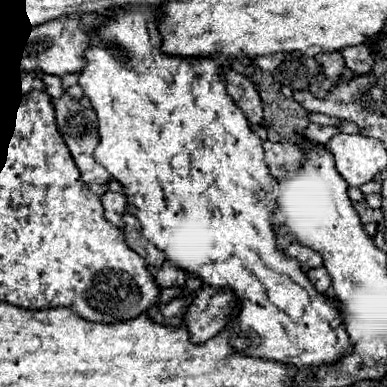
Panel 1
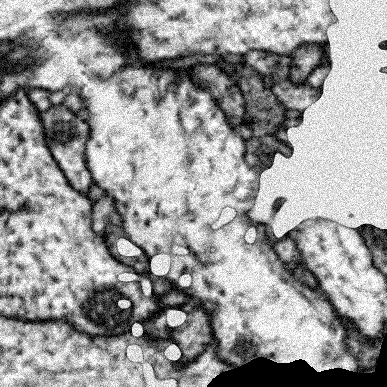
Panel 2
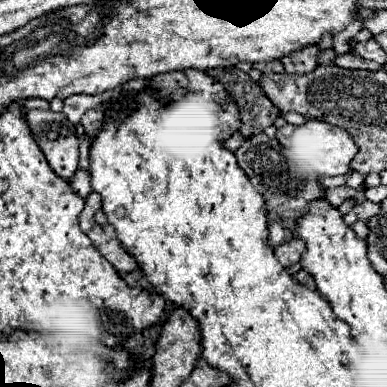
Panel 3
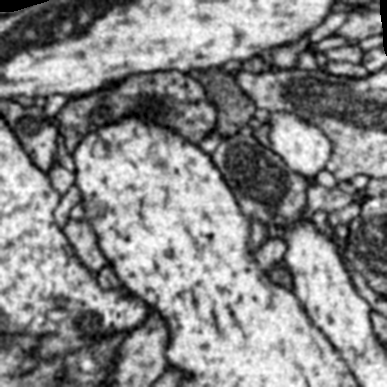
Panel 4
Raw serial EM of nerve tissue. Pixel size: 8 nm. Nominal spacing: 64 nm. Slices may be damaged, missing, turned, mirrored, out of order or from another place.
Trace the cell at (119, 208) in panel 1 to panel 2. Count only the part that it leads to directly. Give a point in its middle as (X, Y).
(102, 209)

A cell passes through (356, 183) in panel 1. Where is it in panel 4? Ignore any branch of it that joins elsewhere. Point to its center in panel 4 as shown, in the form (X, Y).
(305, 150)

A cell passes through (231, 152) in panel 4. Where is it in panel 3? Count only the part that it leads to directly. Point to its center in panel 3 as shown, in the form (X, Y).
(289, 186)

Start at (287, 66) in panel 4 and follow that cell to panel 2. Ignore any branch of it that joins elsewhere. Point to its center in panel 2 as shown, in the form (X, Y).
(304, 61)

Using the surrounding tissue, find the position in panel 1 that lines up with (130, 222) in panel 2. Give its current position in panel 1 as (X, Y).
(140, 213)

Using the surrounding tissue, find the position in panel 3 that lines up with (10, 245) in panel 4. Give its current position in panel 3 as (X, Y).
(33, 250)

